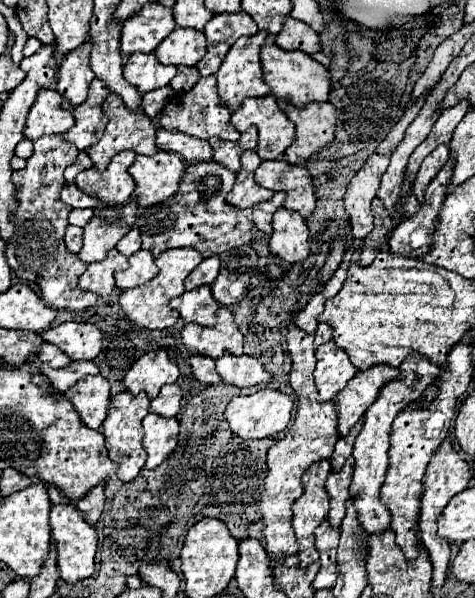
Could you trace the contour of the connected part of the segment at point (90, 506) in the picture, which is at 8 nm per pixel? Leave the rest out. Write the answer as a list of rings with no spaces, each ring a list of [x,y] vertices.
[[[97,485],[97,487],[89,493],[89,497],[85,497],[85,499],[81,499],[81,501],[77,503],[77,509],[83,511],[85,521],[87,521],[89,525],[97,525],[97,521],[99,521],[99,517],[101,517],[101,513],[103,513],[103,507],[105,507],[103,485]]]

